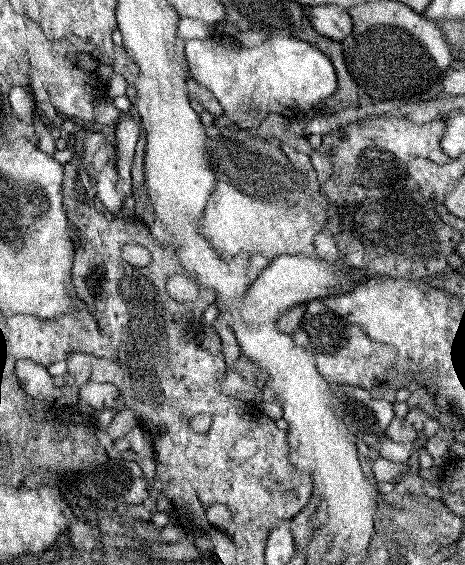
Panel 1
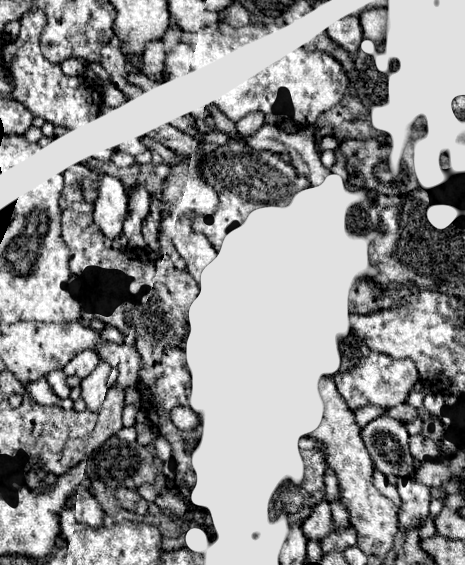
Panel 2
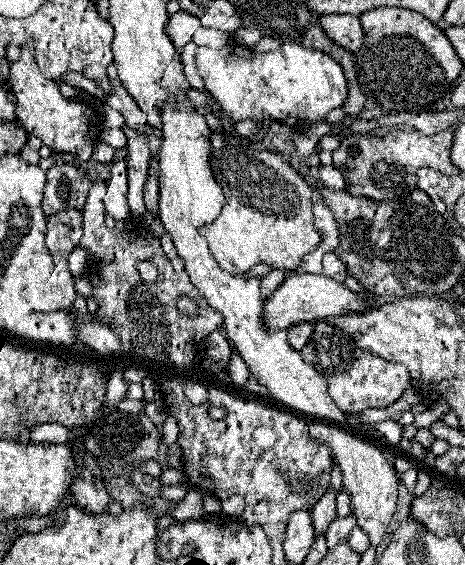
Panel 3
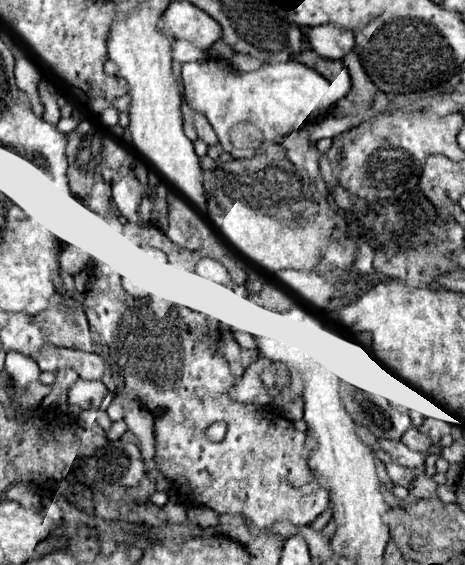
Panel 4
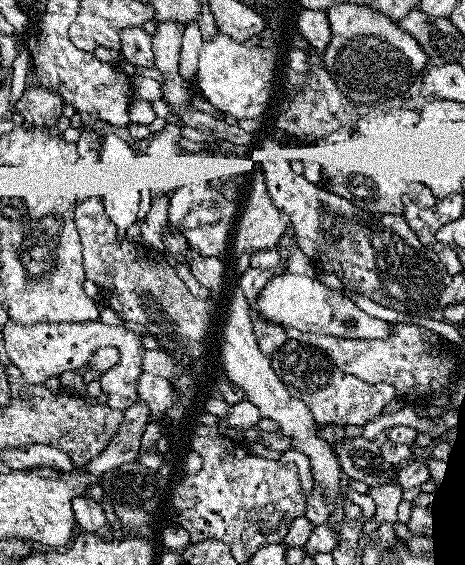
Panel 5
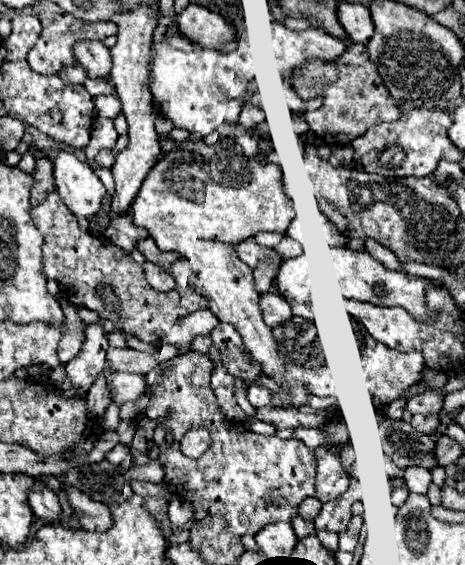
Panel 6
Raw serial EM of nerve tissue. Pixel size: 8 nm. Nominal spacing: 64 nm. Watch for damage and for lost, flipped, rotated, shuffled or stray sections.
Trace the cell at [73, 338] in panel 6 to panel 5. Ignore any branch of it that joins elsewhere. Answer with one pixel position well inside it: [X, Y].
[105, 359]

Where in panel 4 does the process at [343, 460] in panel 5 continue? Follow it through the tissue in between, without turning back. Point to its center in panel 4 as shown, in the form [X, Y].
[370, 408]

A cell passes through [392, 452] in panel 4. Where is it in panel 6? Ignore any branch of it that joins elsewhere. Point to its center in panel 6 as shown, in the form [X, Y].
[449, 452]

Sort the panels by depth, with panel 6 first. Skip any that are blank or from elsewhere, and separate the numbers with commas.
6, 5, 2, 3, 1, 4

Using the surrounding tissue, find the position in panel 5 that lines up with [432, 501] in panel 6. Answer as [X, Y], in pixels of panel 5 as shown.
[403, 523]

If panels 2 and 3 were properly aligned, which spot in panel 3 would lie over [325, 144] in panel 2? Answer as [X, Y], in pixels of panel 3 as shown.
[323, 147]

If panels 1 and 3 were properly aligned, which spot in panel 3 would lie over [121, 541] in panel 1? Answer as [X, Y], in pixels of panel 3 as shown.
[129, 500]

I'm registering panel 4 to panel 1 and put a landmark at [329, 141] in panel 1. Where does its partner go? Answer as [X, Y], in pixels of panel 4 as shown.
[339, 145]

